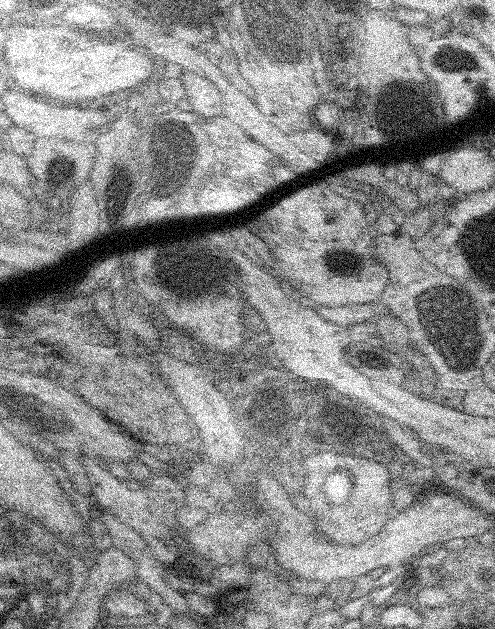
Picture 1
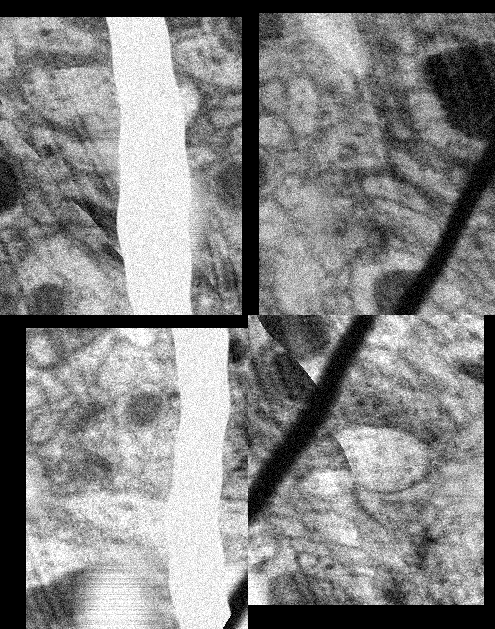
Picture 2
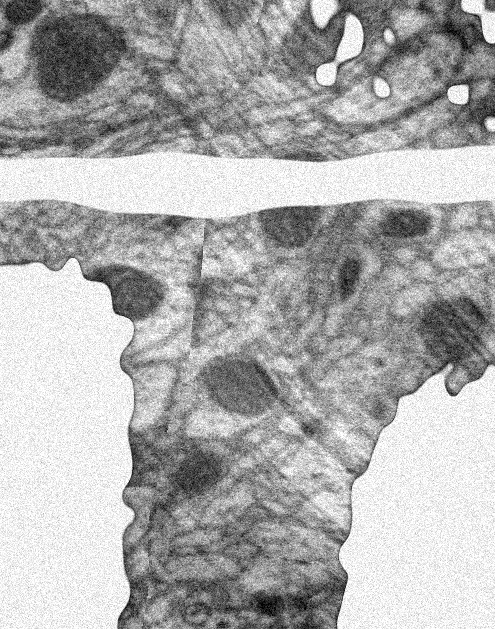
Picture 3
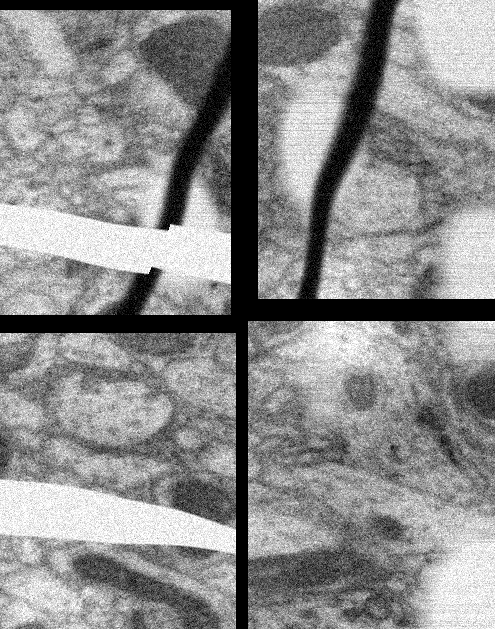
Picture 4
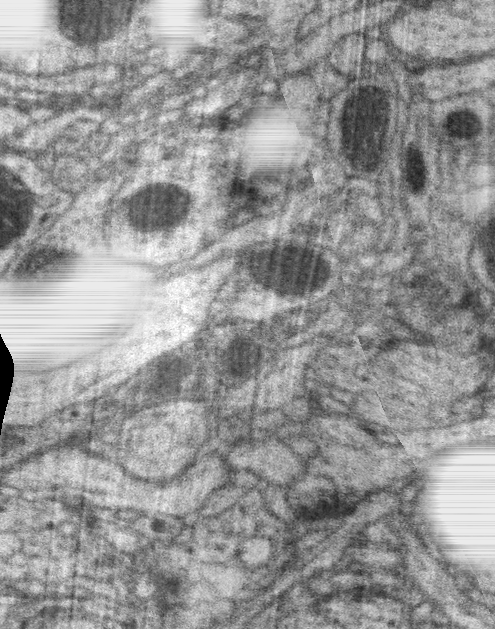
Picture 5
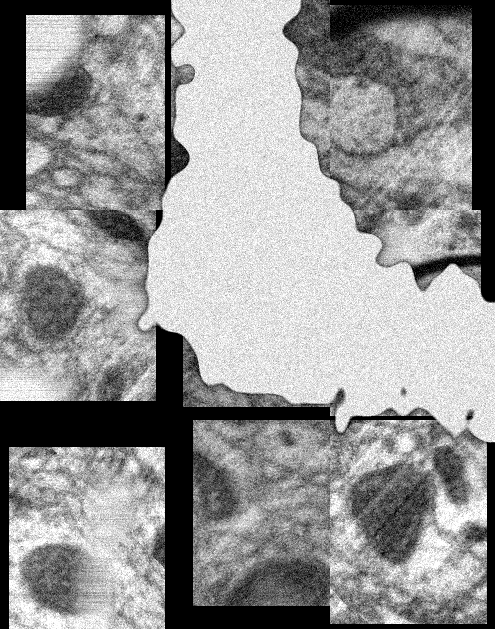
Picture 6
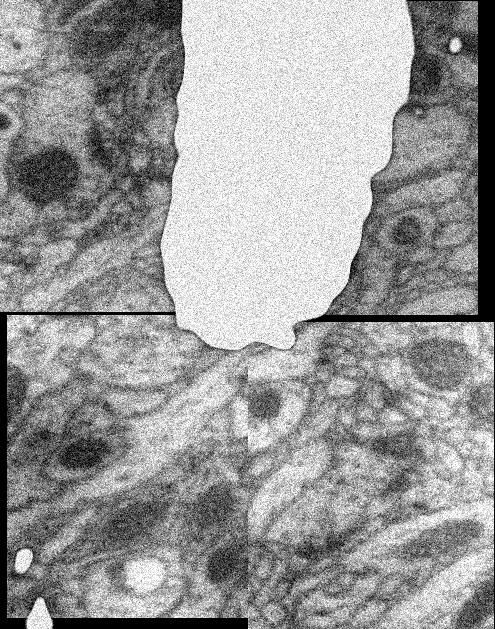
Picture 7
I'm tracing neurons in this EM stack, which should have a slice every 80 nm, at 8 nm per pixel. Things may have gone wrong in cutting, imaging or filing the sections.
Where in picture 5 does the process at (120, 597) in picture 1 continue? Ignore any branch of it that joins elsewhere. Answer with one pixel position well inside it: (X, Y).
(375, 556)

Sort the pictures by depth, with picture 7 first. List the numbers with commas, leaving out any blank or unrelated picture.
7, 1, 5, 3, 6, 4, 2

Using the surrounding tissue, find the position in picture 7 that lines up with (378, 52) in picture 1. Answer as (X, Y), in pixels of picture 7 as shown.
(65, 105)

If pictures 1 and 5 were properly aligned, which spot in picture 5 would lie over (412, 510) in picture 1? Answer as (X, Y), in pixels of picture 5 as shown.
(98, 462)

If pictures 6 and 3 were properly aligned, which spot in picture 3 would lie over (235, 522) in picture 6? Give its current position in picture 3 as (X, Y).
(269, 322)

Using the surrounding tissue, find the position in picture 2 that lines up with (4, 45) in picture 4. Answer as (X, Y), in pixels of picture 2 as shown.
(295, 19)

